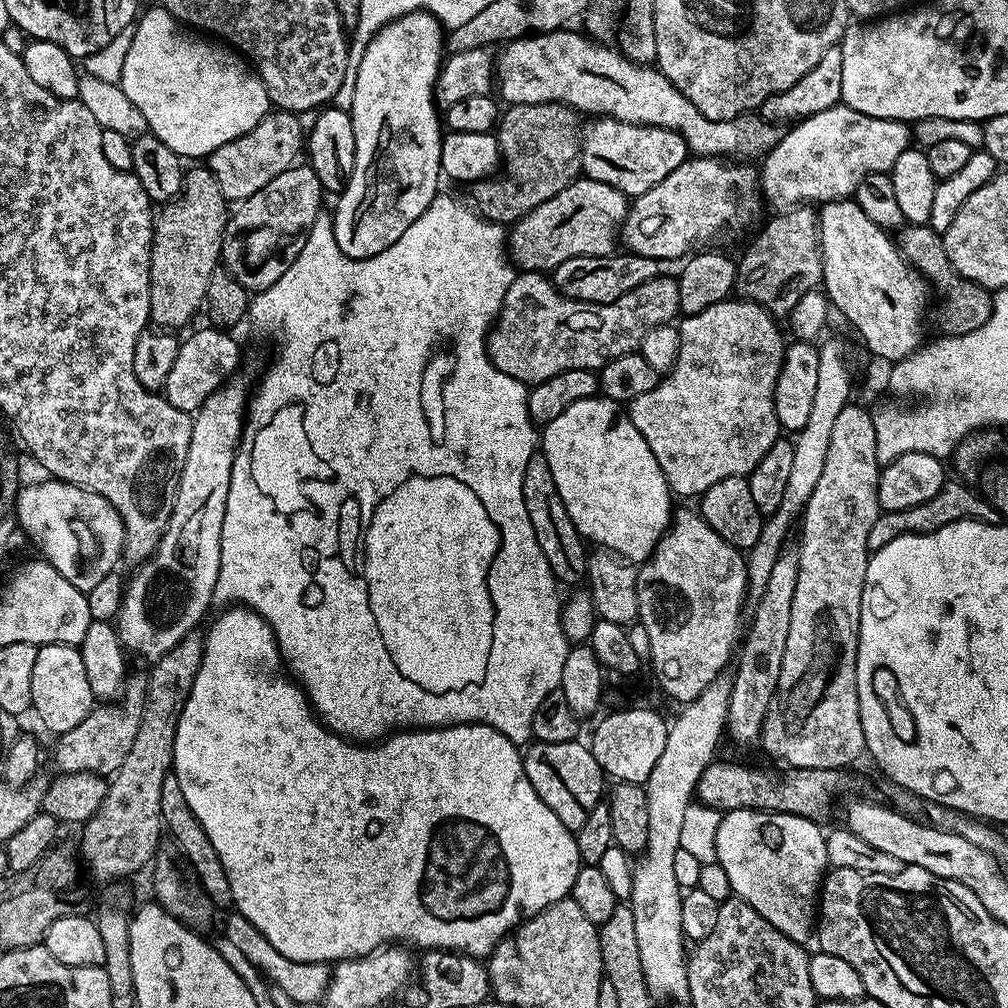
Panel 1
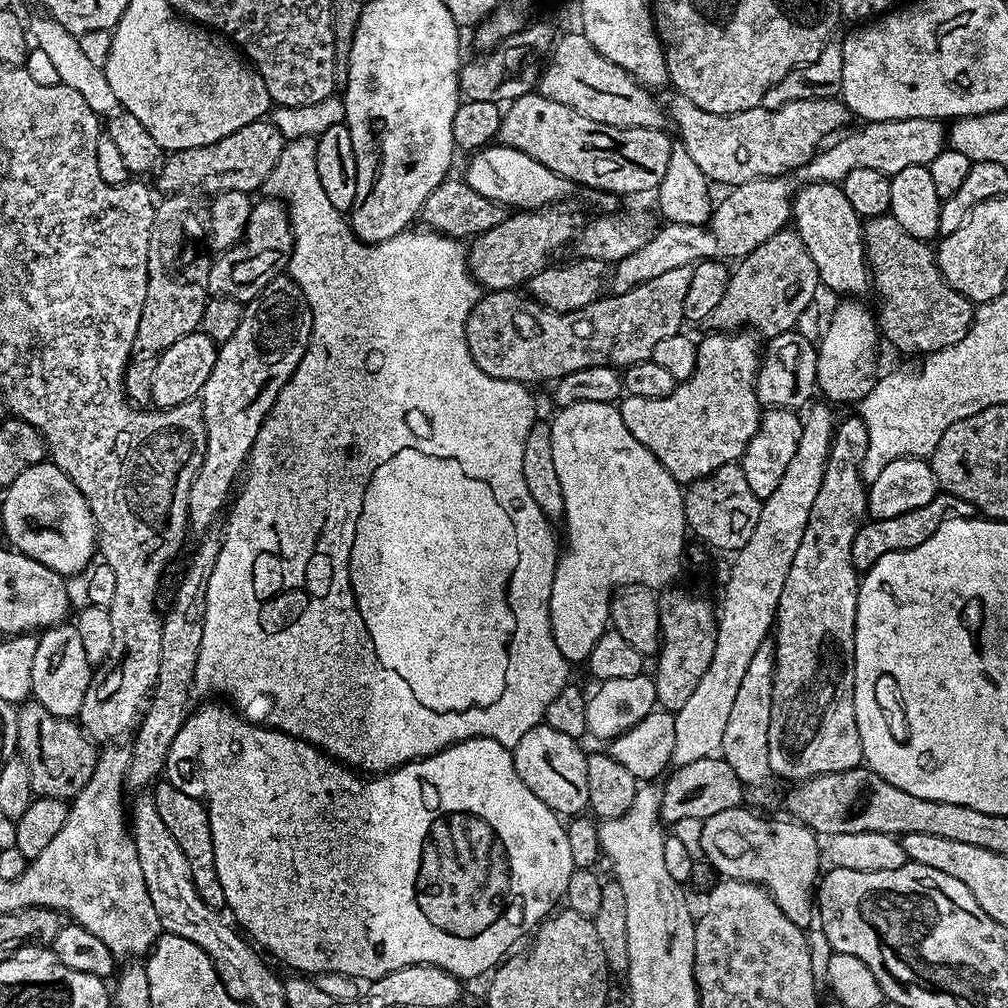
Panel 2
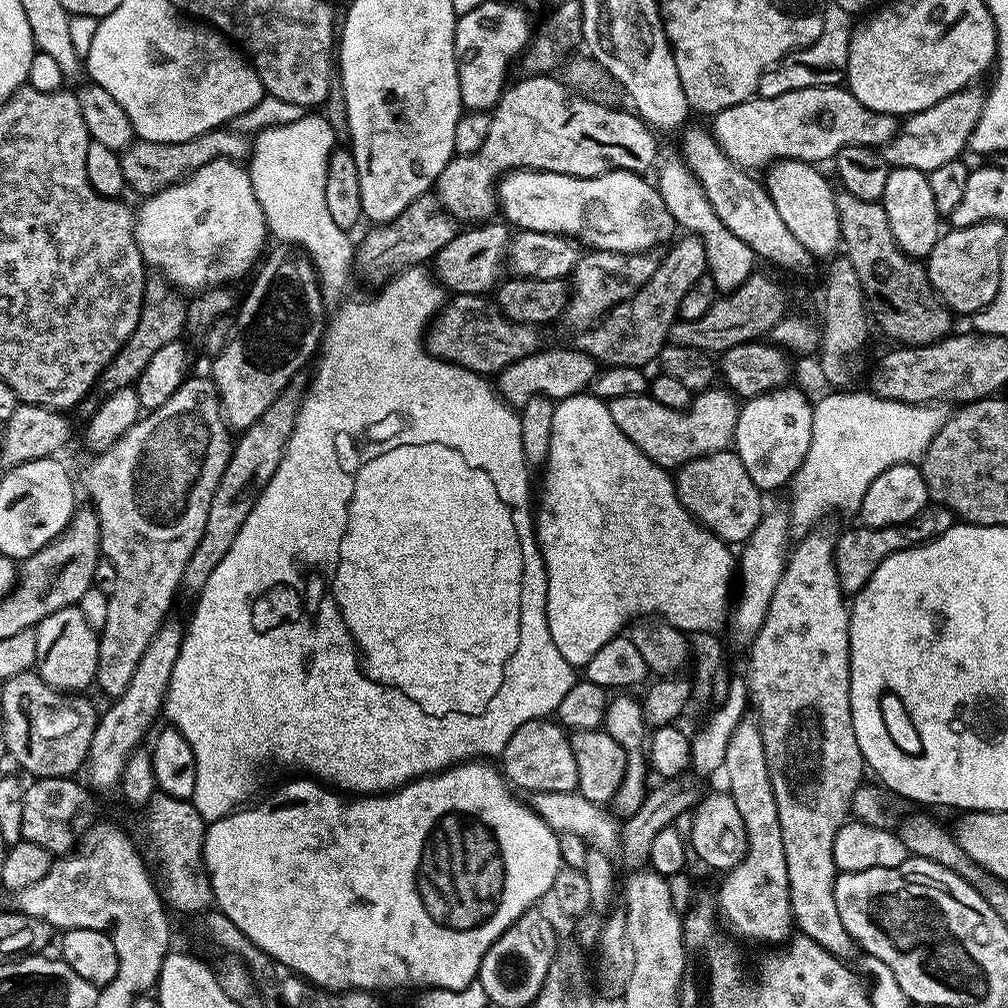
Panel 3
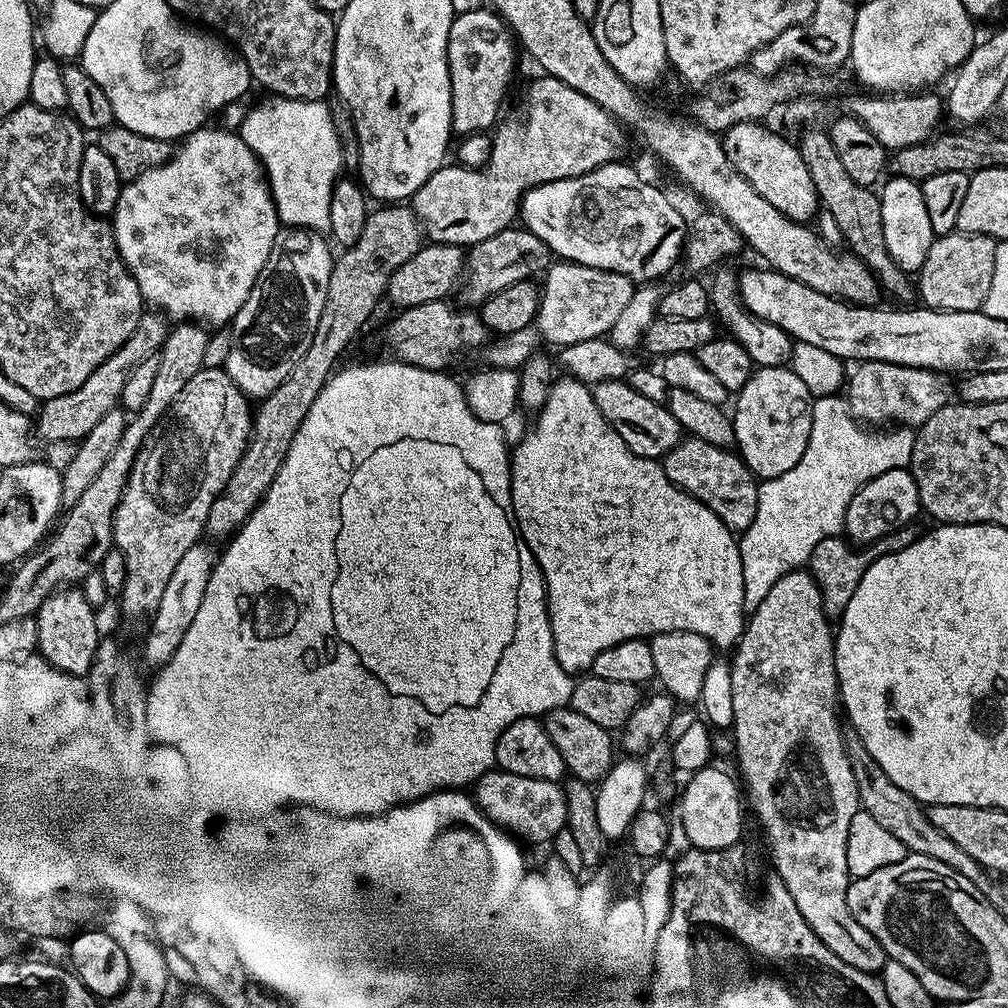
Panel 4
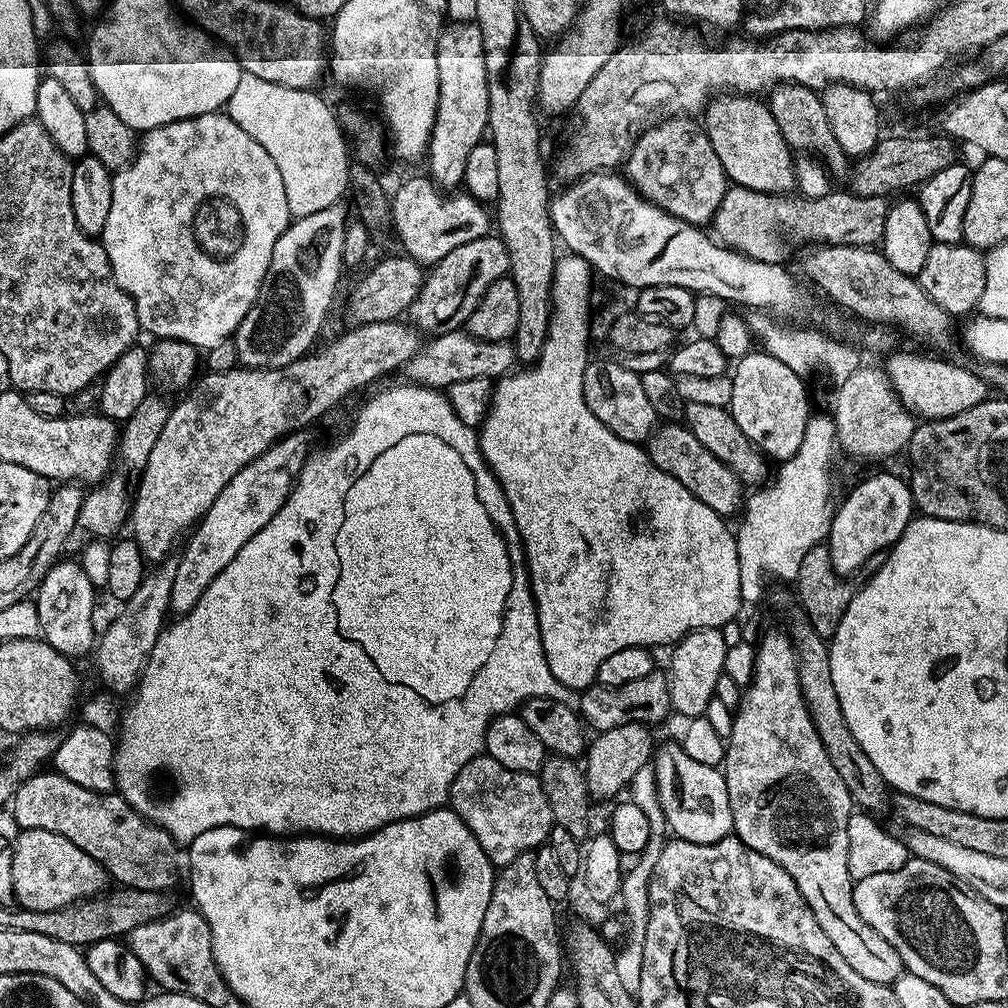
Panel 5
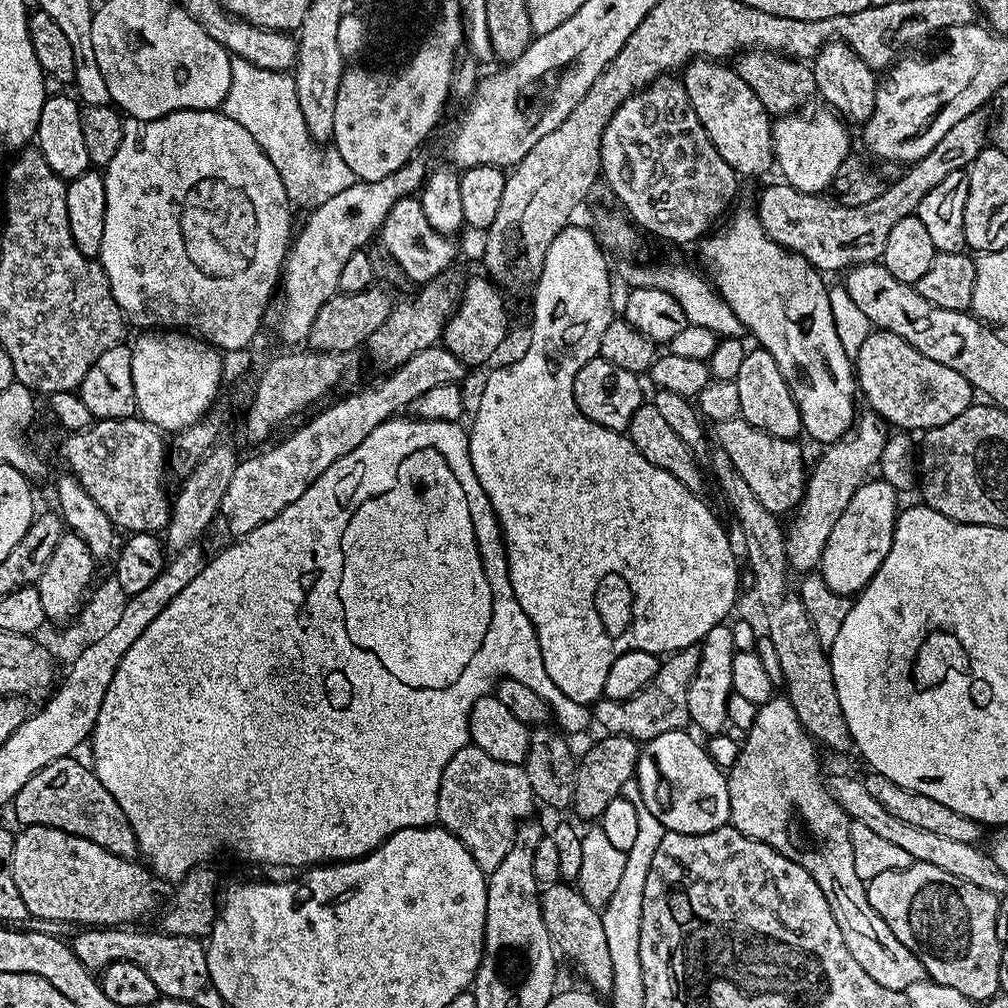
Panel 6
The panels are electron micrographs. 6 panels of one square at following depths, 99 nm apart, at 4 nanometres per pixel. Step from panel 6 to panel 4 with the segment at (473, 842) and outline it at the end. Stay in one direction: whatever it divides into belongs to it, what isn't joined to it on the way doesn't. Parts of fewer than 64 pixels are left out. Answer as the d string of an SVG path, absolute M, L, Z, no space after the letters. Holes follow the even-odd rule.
M493 770L476 781L474 799L492 823L521 841L533 840L536 844L547 845L559 832L565 831L568 823L566 794L554 780L522 778L522 774Z

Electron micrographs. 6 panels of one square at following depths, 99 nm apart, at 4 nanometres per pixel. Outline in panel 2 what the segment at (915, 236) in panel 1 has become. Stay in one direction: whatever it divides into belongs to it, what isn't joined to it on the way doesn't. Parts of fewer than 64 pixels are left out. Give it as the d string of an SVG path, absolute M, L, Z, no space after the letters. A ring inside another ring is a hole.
M890 214L869 216L863 221L864 258L870 269L870 284L880 295L880 305L874 308L874 317L878 325L879 335L888 339L894 347L908 358L920 358L929 352L937 352L946 346L956 346L957 342L968 332L972 325L974 305L972 301L958 294L942 278L936 265L936 254L933 245L927 240L914 238L906 234L902 226L898 226L898 218Z

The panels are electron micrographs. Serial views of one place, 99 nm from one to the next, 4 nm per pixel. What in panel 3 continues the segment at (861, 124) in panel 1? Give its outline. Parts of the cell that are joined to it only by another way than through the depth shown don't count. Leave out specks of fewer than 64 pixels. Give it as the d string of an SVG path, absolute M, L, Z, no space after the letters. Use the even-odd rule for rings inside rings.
M969 86L942 98L926 110L912 113L897 127L896 137L883 149L884 159L892 168L909 168L927 173L938 170L938 166L946 166L946 162L961 159L968 148L974 126L978 126L985 95L985 89L980 89L980 86ZM585 251L570 277L570 295L568 304L564 307L563 323L568 323L575 330L590 328L611 308L638 294L638 290L642 290L642 286L646 286L654 274L658 263L656 255L655 251L638 254Z

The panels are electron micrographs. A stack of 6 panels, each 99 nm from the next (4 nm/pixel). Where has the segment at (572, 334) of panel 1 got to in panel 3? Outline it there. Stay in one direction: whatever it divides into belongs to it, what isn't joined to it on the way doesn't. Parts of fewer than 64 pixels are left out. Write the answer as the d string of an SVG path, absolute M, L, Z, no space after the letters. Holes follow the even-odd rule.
M691 234L681 237L680 241L677 239L667 249L669 252L657 263L650 282L646 282L646 286L642 286L638 294L611 308L601 320L597 320L592 327L583 329L577 335L580 337L574 341L575 347L589 355L597 365L609 368L644 368L651 360L653 363L659 357L660 351L666 347L668 331L679 317L680 303L682 298L686 298L686 290L690 290L690 286L694 286L698 278L706 275L704 243L698 236ZM453 295L432 317L426 329L426 347L431 355L447 364L459 364L481 374L499 374L512 363L541 350L542 343L536 332L539 331L533 325L506 319L487 295Z

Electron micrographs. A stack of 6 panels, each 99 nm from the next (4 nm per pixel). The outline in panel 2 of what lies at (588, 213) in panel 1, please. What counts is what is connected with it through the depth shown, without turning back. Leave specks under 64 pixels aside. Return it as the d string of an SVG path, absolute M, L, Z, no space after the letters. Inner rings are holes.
M560 202L555 206L545 206L535 210L516 210L511 214L505 215L502 222L498 222L498 226L490 226L490 230L486 230L482 235L475 237L471 241L470 247L466 252L468 261L468 270L472 273L472 279L480 285L481 289L489 292L497 292L498 290L506 290L507 288L519 289L527 283L527 280L534 274L538 274L538 270L547 268L550 263L552 248L559 246L563 240L571 241L573 237L581 231L582 221L580 216L572 208L567 208L567 203Z

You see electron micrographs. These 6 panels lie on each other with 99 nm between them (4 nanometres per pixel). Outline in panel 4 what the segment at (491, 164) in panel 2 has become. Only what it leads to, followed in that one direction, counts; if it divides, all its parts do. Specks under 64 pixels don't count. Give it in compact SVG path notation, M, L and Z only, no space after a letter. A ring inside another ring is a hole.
M613 162L574 178L530 188L520 200L519 219L547 246L553 257L564 262L594 266L626 274L633 282L656 282L682 260L686 239L686 216L679 212L654 185L643 180L630 165Z

